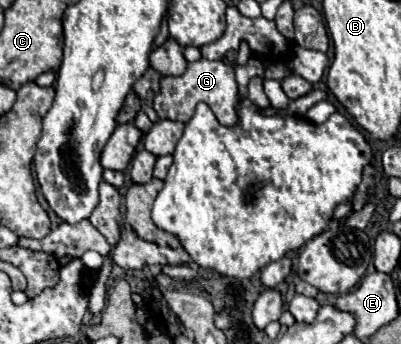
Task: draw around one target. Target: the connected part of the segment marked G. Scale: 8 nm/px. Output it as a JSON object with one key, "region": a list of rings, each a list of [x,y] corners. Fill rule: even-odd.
{"region":[[[200,58],[188,64],[188,70],[182,76],[164,76],[160,82],[160,92],[154,98],[154,110],[160,120],[178,120],[188,122],[196,110],[198,102],[206,102],[222,126],[238,124],[238,84],[234,78],[234,66],[224,60],[206,60]]]}

